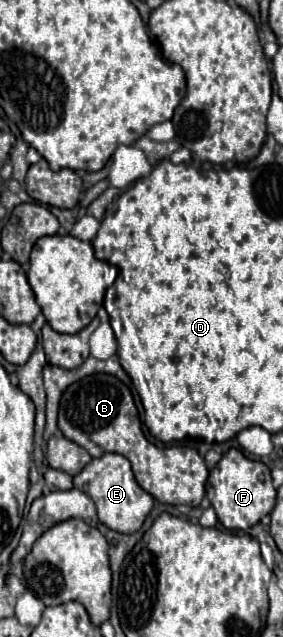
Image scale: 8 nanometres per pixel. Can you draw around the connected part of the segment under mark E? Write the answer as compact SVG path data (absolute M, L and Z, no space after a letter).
M102 454L100 458L92 458L74 476L74 488L86 492L94 500L98 508L98 520L102 524L122 534L132 534L140 530L144 518L154 506L154 498L138 486L130 462L120 454Z

